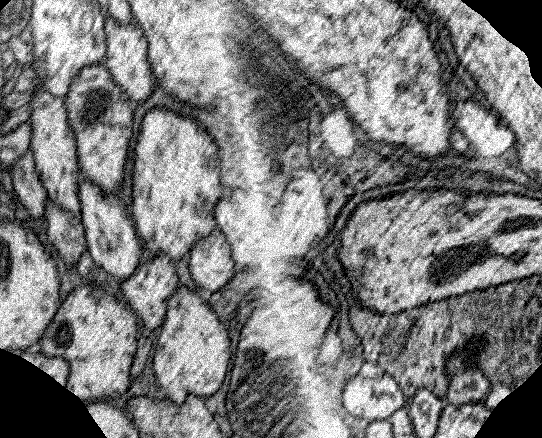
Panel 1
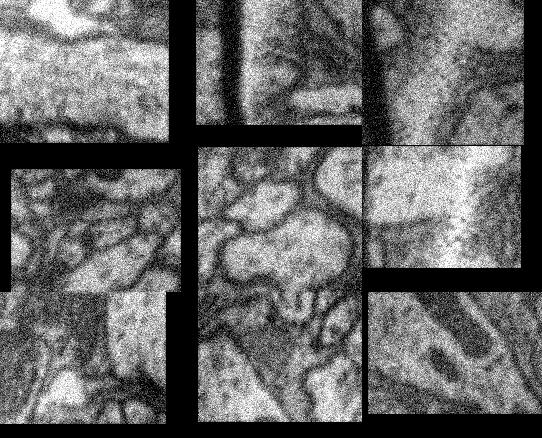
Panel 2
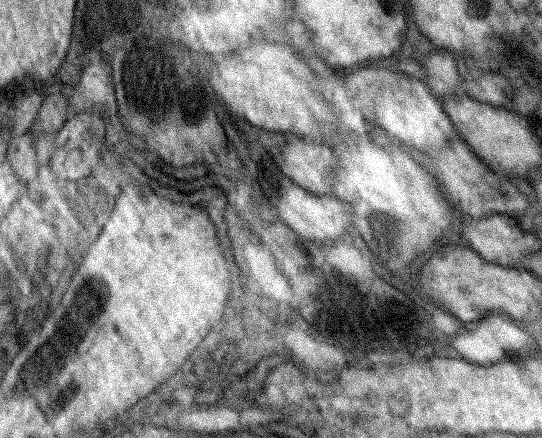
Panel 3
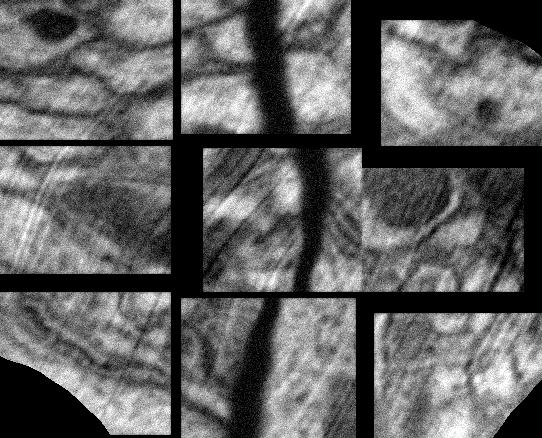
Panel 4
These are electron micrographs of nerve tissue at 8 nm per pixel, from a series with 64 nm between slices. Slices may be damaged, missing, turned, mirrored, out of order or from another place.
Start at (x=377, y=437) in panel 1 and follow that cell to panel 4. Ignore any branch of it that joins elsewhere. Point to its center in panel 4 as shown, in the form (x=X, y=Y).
(x=482, y=273)

